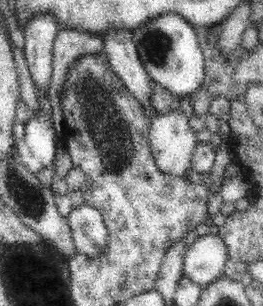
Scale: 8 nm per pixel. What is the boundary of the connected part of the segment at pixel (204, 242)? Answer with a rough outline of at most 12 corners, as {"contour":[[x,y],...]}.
{"contour":[[217,235],[198,236],[183,275],[201,287],[226,277],[229,249]]}

